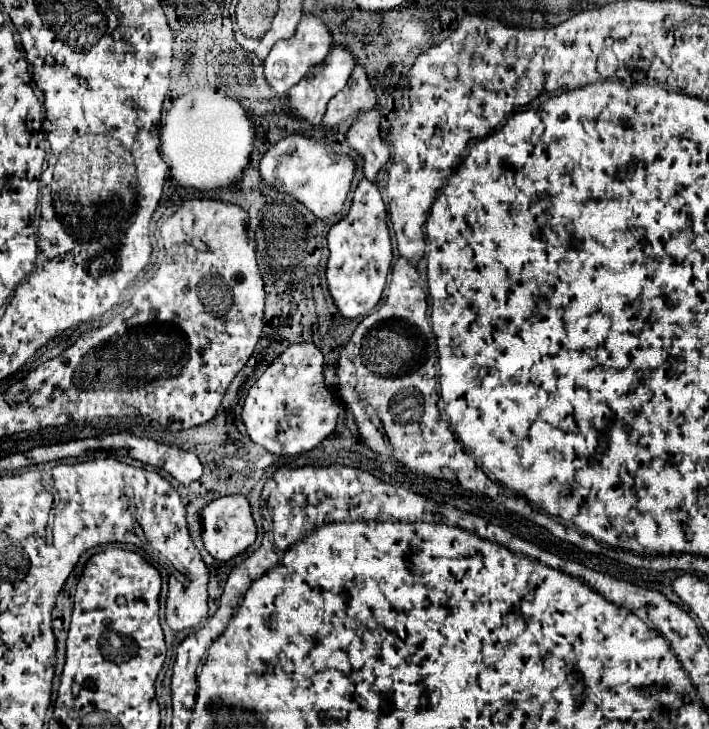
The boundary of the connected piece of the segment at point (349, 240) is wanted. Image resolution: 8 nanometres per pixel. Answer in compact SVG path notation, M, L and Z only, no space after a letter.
M362 179L358 183L348 215L336 225L332 225L328 233L328 249L330 257L326 279L336 307L344 317L350 319L368 315L382 297L386 275L392 263L392 243L386 223L386 209L380 191L372 181Z

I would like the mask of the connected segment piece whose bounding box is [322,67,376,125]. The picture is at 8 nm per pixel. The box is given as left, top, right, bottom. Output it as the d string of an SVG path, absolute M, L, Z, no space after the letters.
M356 67L348 79L348 85L330 99L328 111L324 115L326 125L338 125L346 117L356 115L358 111L366 111L376 105L376 93L370 83L370 77L364 67Z

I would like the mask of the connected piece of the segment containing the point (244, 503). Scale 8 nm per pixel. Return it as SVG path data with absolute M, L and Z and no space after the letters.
M244 495L220 497L204 507L202 511L202 541L208 553L216 561L230 561L232 557L246 551L256 539L256 525L252 519L252 511L248 499Z

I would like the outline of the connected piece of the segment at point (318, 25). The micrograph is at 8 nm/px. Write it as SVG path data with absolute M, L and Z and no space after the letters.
M312 13L302 15L296 33L290 39L276 41L276 45L268 53L268 57L264 61L264 73L266 73L268 83L272 85L272 89L276 93L288 93L290 87L294 87L312 65L320 63L328 55L330 47L332 47L332 35L330 35L330 29L326 27L326 23L322 21L322 17L312 15Z

